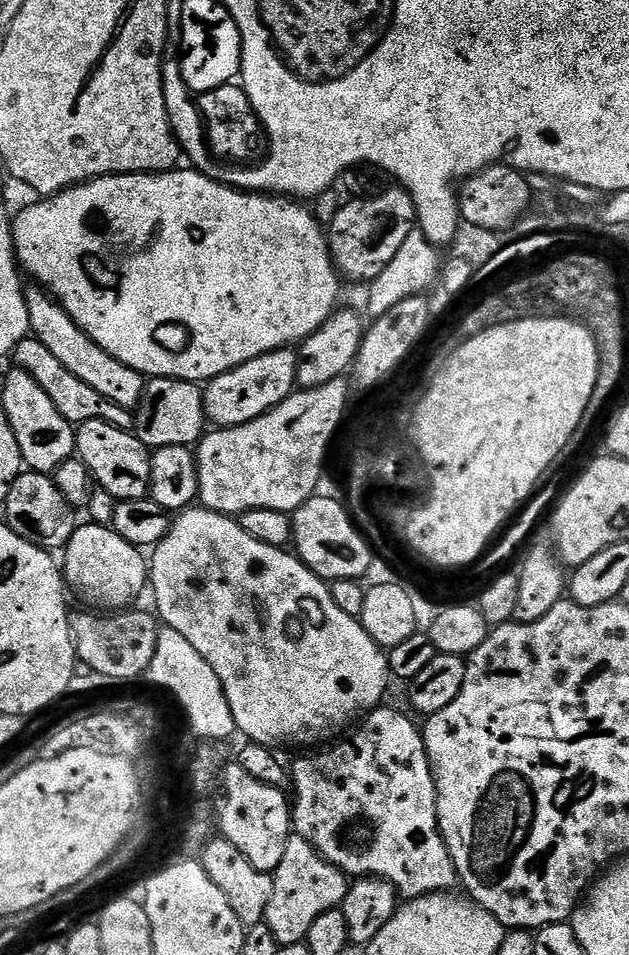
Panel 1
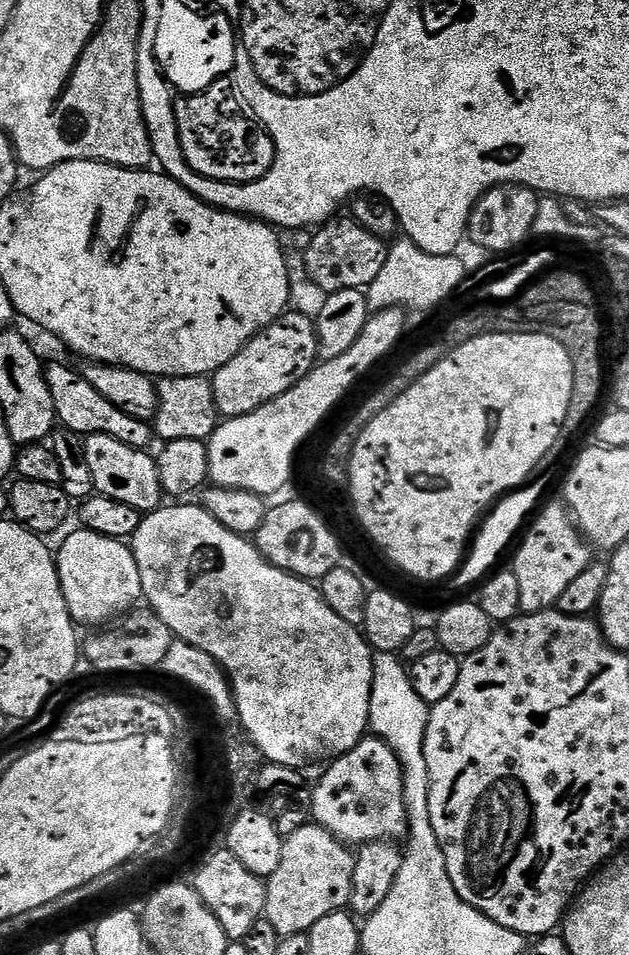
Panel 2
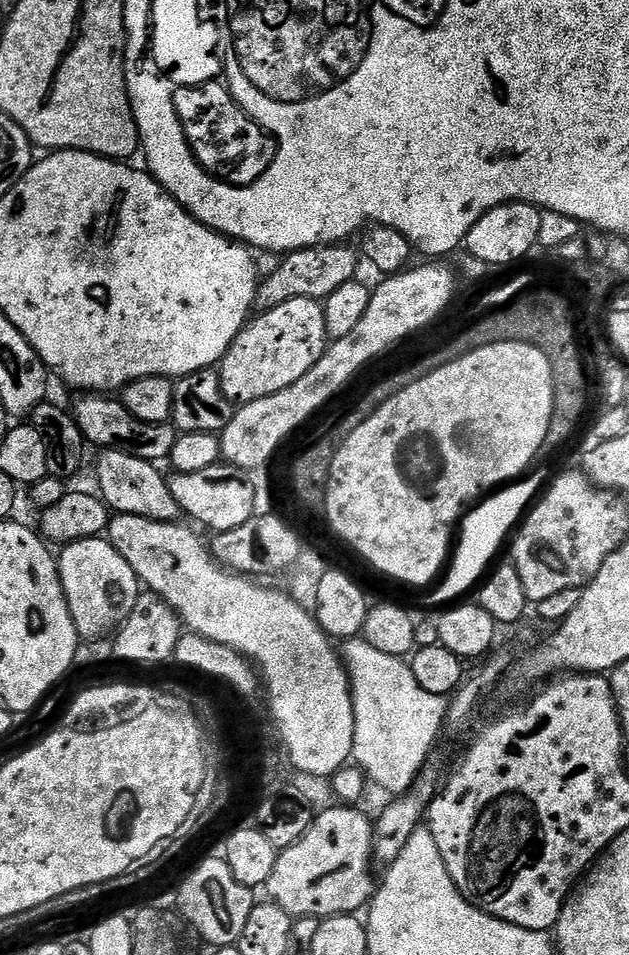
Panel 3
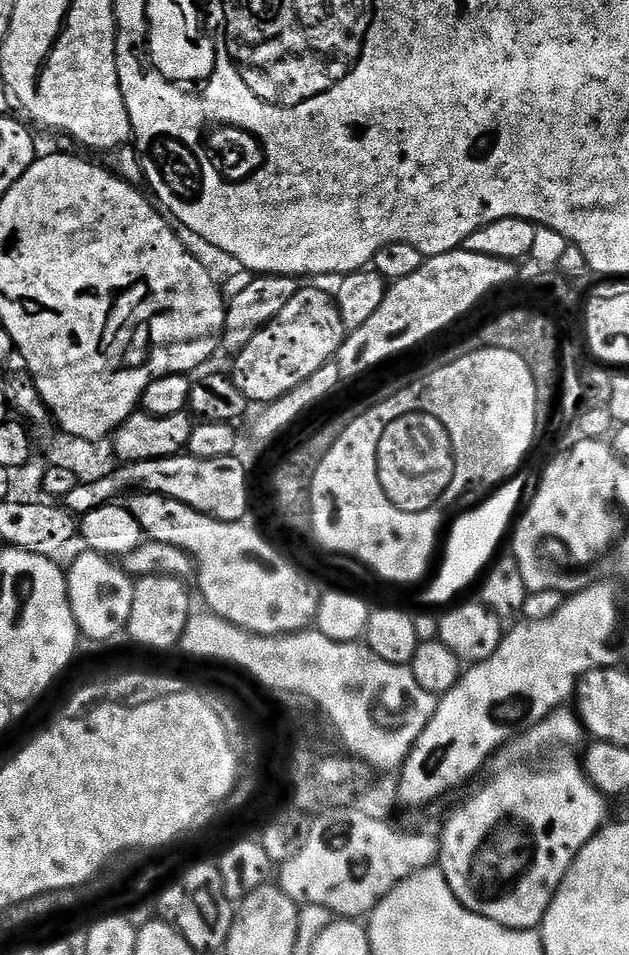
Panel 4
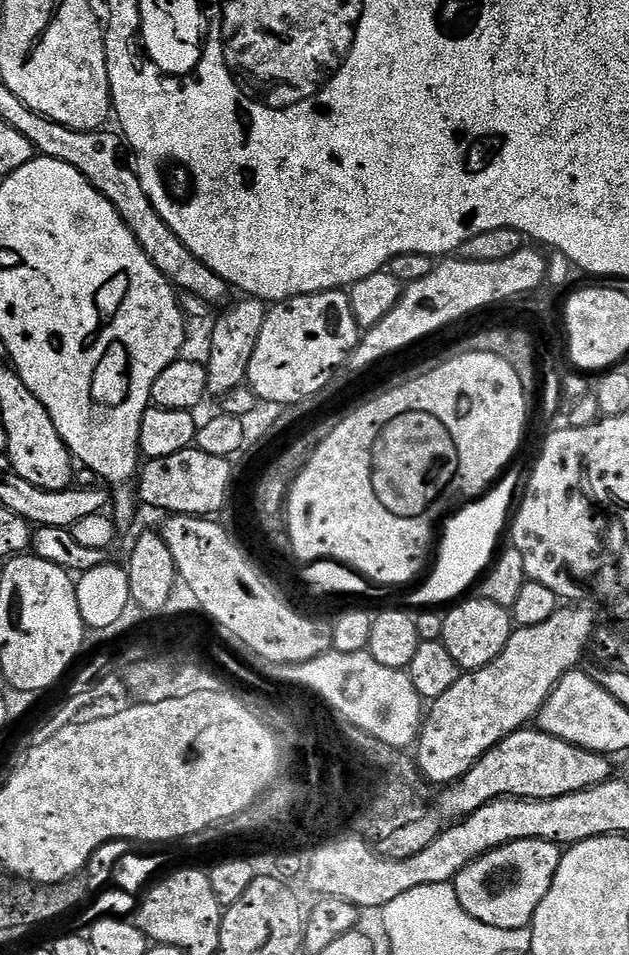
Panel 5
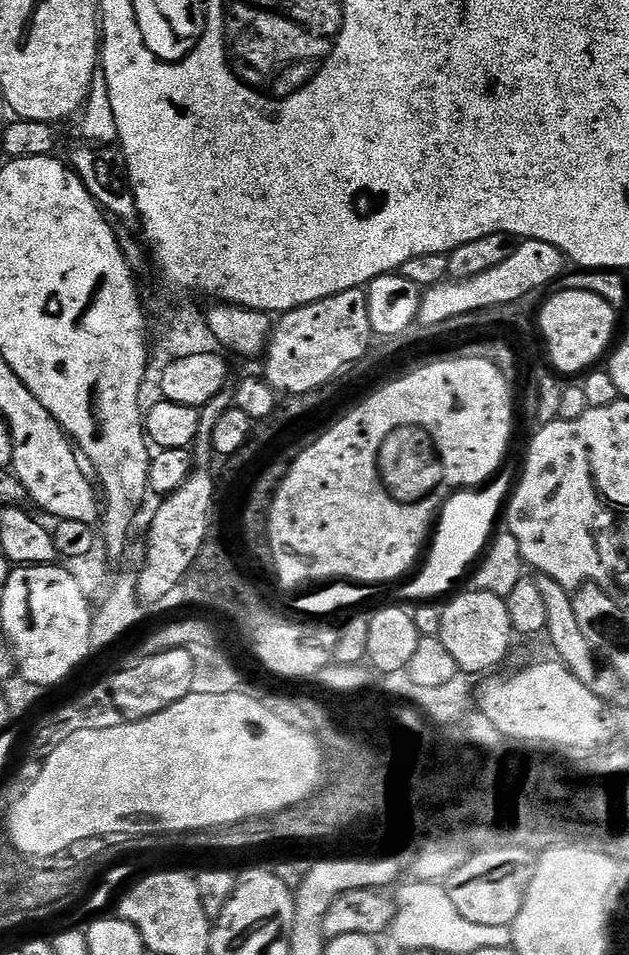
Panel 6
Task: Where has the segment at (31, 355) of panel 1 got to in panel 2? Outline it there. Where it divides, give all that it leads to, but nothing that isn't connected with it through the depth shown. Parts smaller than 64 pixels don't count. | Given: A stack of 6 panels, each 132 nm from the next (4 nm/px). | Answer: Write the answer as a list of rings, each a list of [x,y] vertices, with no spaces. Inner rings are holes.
[[[48,364],[46,368],[48,385],[50,386],[50,398],[54,398],[54,410],[57,421],[71,432],[77,432],[80,437],[97,436],[106,434],[110,438],[118,438],[118,442],[126,442],[126,446],[151,449],[154,441],[154,428],[149,421],[130,418],[123,410],[118,410],[114,402],[106,402],[90,382],[79,371],[71,372],[64,364]]]

